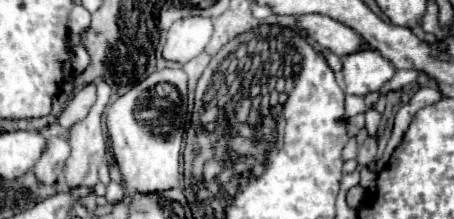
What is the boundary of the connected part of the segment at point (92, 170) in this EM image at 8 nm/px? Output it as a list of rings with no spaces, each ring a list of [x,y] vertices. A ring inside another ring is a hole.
[[[100,82],[98,84],[98,100],[96,104],[92,106],[90,114],[78,122],[72,130],[70,130],[70,156],[64,164],[64,188],[94,188],[98,184],[98,166],[104,162],[104,156],[106,156],[106,136],[102,132],[102,112],[104,112],[104,106],[108,104],[112,96],[112,86],[108,82]]]

